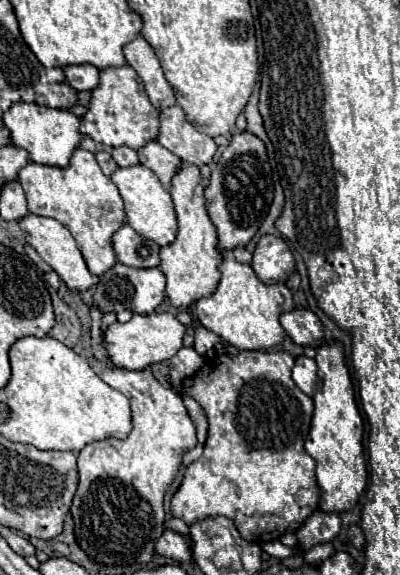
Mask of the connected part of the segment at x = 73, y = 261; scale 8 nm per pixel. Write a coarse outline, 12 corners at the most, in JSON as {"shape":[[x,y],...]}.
{"shape":[[50,217],[18,225],[70,293],[96,283],[74,237]]}

